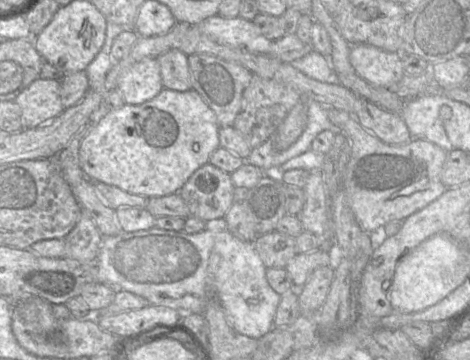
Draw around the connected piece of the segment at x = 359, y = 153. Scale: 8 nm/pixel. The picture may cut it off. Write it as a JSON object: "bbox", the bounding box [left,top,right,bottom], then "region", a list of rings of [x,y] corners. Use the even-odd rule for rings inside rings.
{"bbox":[325,106,447,234],"region":[[[332,106],[325,107],[333,129],[345,134],[351,143],[344,187],[355,219],[365,232],[370,234],[391,221],[405,220],[447,190],[441,181],[447,151],[418,138],[405,145],[386,144],[362,127],[353,114]]]}

